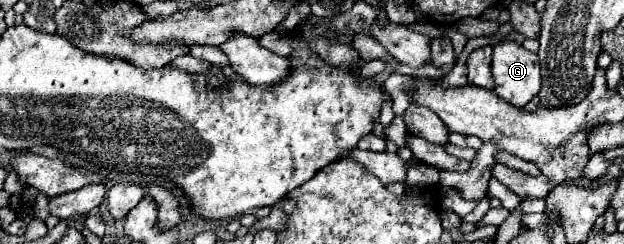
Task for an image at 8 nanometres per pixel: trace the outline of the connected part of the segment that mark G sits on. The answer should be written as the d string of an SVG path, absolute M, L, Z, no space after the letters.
M512 40L494 46L492 54L494 92L512 106L526 106L540 92L538 56Z

